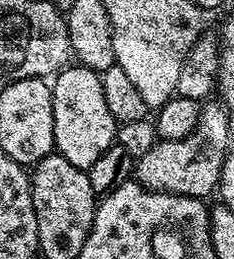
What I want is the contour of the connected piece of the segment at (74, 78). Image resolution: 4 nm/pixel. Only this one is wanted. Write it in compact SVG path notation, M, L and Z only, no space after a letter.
M74 63L53 78L50 94L54 148L61 157L68 159L68 163L72 163L72 167L88 171L115 144L119 126L112 119L112 111L108 111L108 103L104 103L102 78L87 65Z

